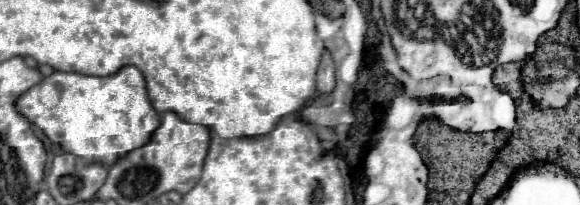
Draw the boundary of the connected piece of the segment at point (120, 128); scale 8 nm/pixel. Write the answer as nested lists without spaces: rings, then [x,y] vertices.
[[[126,66],[106,78],[54,72],[18,98],[18,110],[52,142],[62,142],[64,152],[106,166],[150,142],[154,130],[160,126],[160,114],[152,108],[146,80],[134,66]]]

